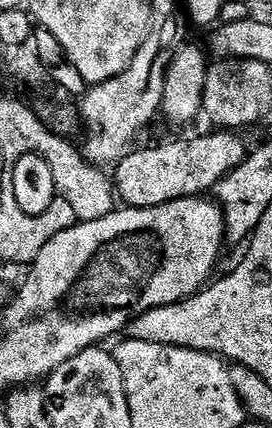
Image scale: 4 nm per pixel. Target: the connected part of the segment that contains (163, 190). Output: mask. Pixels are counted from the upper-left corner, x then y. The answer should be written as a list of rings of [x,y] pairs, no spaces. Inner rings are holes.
[[[217,134],[221,135],[193,139],[190,143],[169,143],[166,147],[149,147],[146,151],[130,150],[129,154],[115,167],[115,172],[117,171],[115,191],[117,195],[121,194],[122,204],[125,207],[159,207],[176,199],[191,199],[212,192],[225,176],[232,175],[240,168],[247,156],[247,148],[245,149],[244,145],[233,136],[236,134]]]

